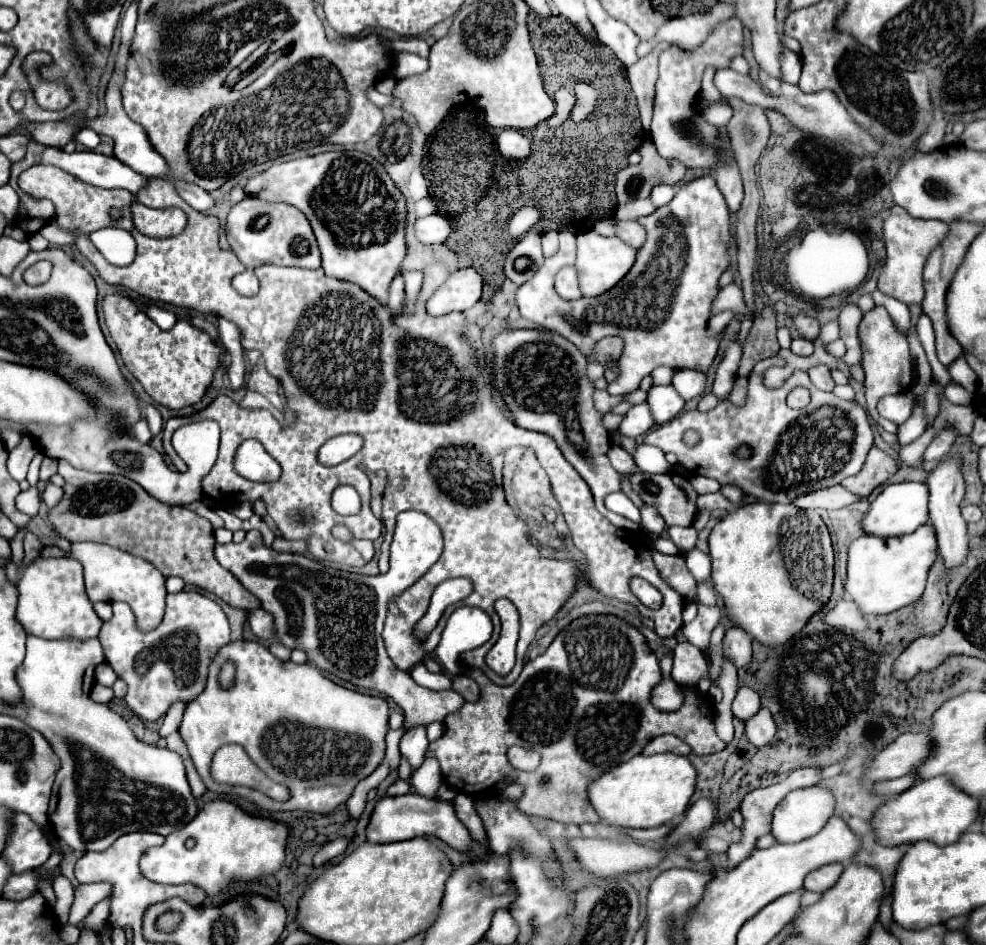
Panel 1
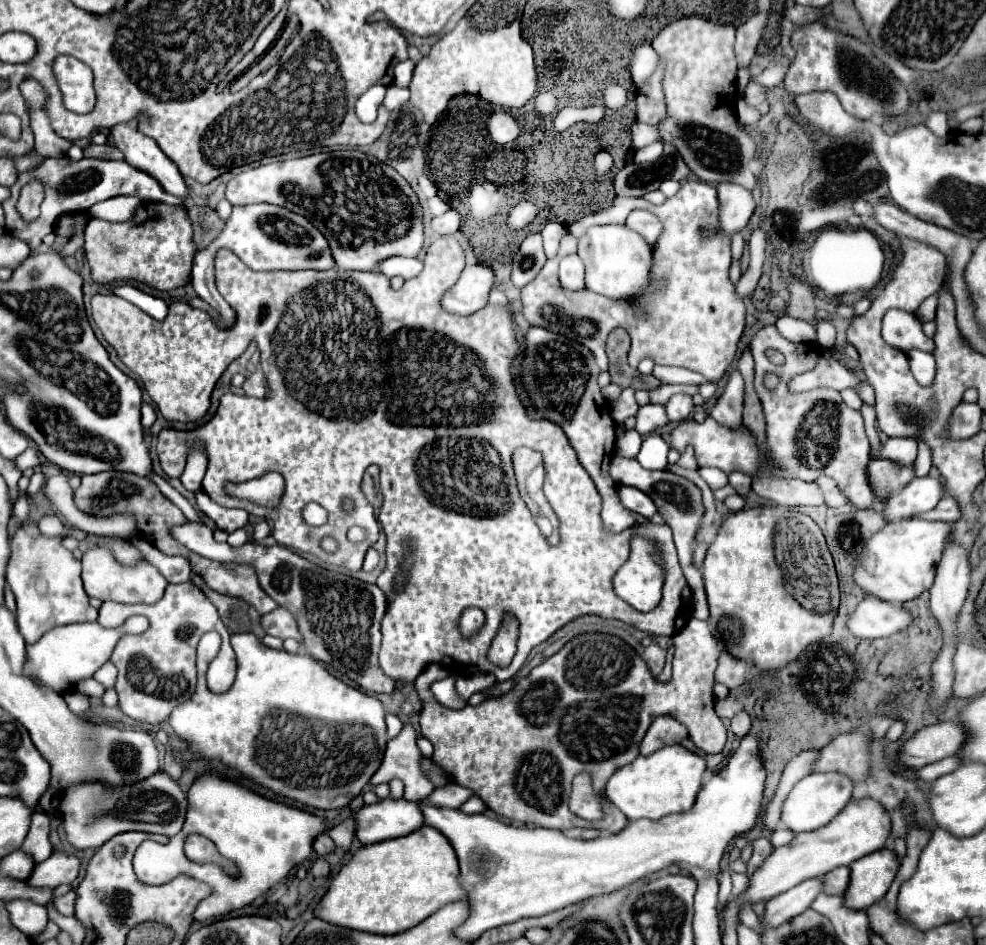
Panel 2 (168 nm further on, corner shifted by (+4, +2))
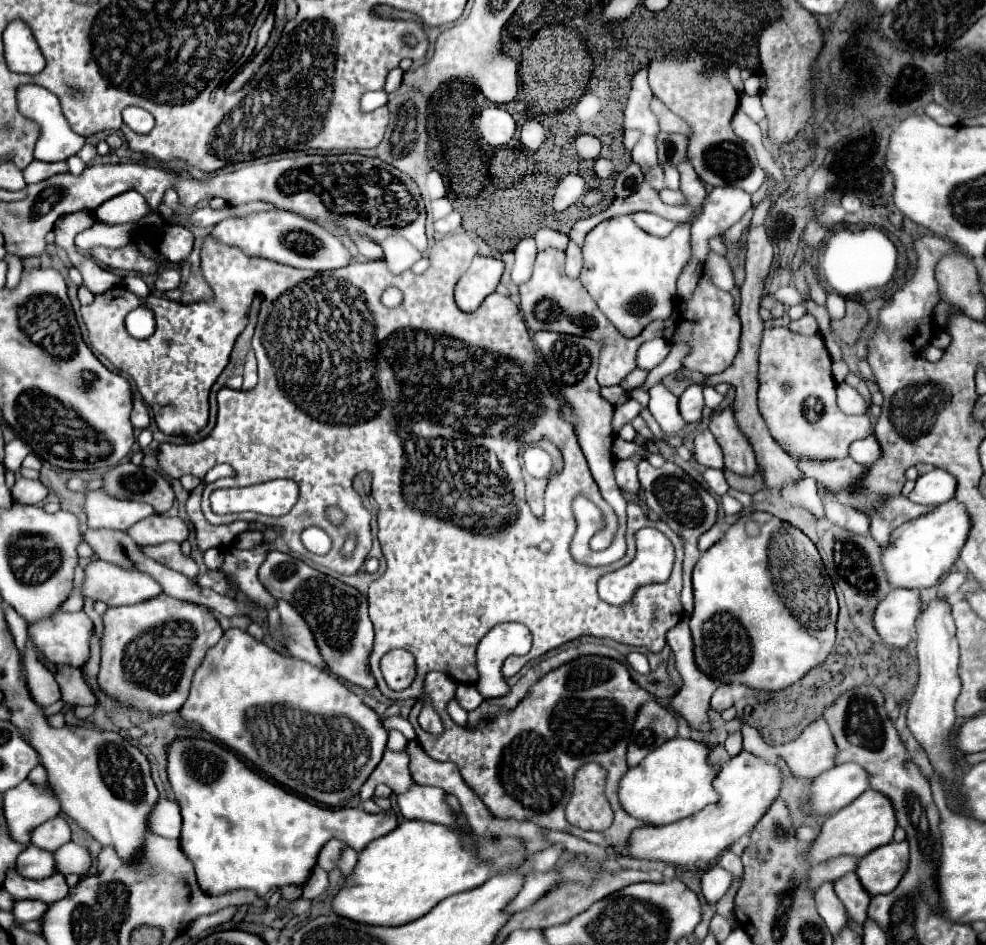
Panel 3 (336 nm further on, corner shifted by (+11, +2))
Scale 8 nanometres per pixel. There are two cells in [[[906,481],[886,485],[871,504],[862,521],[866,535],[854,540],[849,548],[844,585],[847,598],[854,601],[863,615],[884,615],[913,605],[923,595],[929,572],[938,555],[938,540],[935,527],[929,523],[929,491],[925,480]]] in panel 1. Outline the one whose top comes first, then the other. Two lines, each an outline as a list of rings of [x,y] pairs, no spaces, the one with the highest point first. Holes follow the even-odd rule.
[[[925,480],[921,482],[906,481],[886,485],[877,498],[871,504],[867,514],[864,514],[862,521],[866,535],[889,537],[909,534],[919,526],[923,526],[930,521],[929,519],[929,491]]]
[[[929,522],[900,536],[860,536],[848,552],[844,589],[847,598],[866,616],[890,614],[913,605],[923,595],[931,567],[939,556],[936,530]]]

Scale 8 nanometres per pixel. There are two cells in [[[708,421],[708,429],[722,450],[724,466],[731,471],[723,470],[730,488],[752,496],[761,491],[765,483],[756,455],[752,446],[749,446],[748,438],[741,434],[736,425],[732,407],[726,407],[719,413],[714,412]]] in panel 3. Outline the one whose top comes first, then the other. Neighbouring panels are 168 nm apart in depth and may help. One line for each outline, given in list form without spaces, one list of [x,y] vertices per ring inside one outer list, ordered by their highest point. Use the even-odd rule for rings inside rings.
[[[732,407],[714,412],[708,421],[708,429],[722,450],[725,468],[739,476],[754,476],[759,470],[756,455],[749,446],[748,438],[736,425]]]
[[[726,470],[723,471],[724,474],[726,474],[726,481],[728,482],[728,485],[730,485],[730,488],[737,490],[738,492],[746,492],[746,494],[753,496],[761,491],[763,485],[765,485],[760,470],[751,477],[739,476],[738,474],[735,474],[735,472],[726,472]]]

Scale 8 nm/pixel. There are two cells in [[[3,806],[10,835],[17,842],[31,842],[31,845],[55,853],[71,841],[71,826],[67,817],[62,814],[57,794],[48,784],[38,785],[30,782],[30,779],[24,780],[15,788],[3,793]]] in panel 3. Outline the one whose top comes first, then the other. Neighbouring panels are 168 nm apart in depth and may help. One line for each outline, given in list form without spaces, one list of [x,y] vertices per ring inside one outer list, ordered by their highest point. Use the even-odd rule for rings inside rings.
[[[30,779],[4,792],[3,806],[10,835],[20,843],[31,842],[35,828],[62,814],[55,791]]]
[[[64,814],[55,816],[35,828],[31,837],[31,845],[52,853],[68,841],[71,841],[71,826]]]

